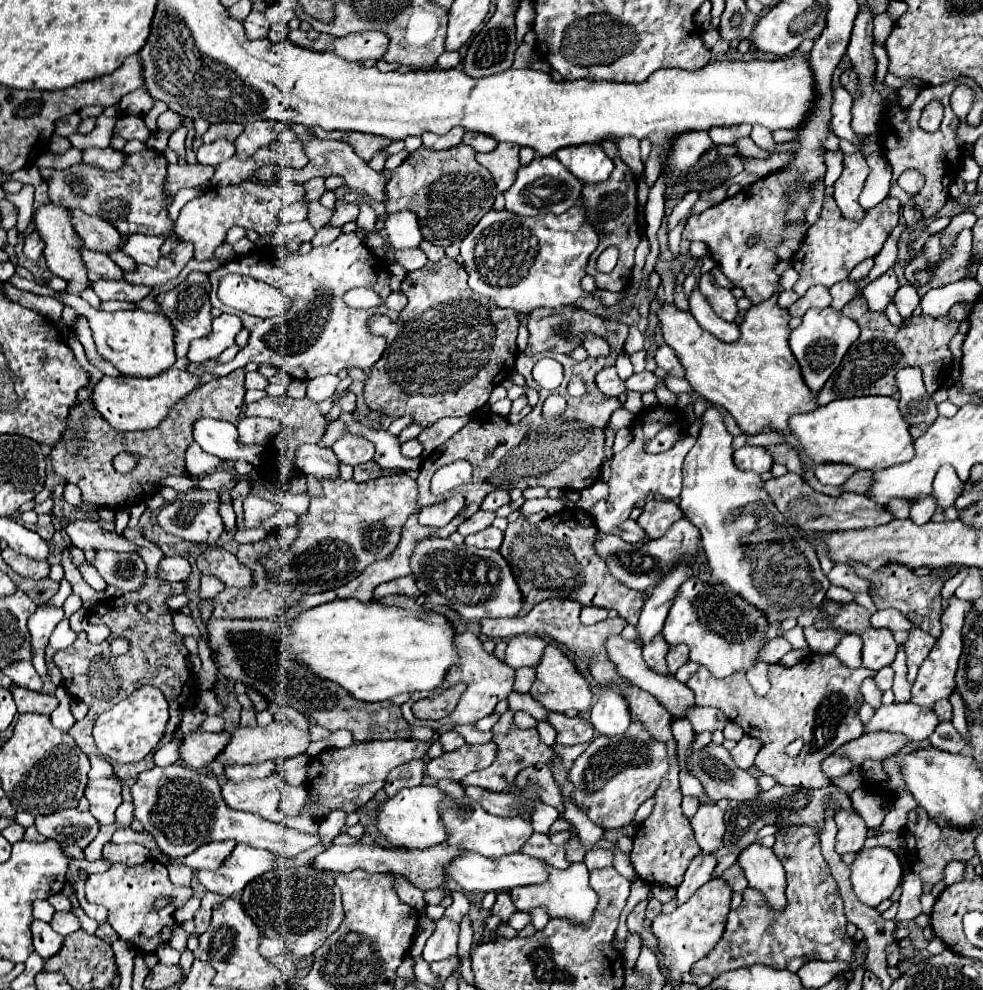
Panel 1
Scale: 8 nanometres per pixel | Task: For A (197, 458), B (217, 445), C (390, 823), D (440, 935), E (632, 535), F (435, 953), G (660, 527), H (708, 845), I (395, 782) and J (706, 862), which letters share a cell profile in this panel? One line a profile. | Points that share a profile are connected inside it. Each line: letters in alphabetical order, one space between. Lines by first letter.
A
B
C
D F
E
G
H
I
J

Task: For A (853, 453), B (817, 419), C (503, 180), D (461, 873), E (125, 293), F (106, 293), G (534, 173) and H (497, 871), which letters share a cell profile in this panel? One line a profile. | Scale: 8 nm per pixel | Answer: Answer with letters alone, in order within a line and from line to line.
A B
C
D H
E F
G

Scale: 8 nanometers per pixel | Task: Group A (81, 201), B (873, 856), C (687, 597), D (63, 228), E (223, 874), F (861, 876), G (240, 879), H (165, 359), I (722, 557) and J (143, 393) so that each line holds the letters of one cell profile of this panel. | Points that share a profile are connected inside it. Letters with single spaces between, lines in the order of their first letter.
A
B F
C
D
E G
H
I
J

